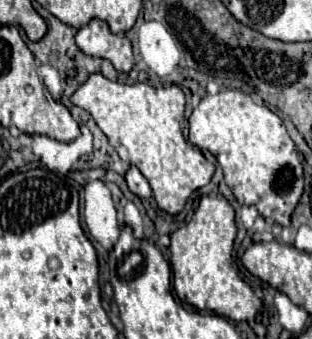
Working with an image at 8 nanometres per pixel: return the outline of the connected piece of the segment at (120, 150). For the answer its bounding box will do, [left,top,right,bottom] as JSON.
[71,74,215,214]

